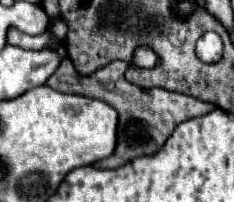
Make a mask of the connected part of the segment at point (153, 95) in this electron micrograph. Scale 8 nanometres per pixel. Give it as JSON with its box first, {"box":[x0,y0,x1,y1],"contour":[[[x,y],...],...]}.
{"box":[47,58,215,168],"contour":[[[65,58],[63,64],[57,68],[57,72],[53,72],[53,76],[47,80],[47,84],[57,92],[83,94],[89,98],[103,100],[103,102],[111,104],[113,108],[117,108],[117,112],[119,112],[119,142],[117,142],[115,152],[109,158],[95,164],[99,168],[117,168],[137,156],[155,154],[165,144],[165,140],[171,136],[171,132],[175,130],[177,124],[193,118],[193,116],[201,116],[201,114],[215,110],[213,104],[201,102],[201,100],[187,96],[187,94],[169,92],[163,88],[143,90],[143,88],[125,80],[125,76],[123,76],[125,70],[127,70],[125,62],[111,62],[105,68],[97,70],[89,76],[81,76],[75,72],[71,60]]]}

